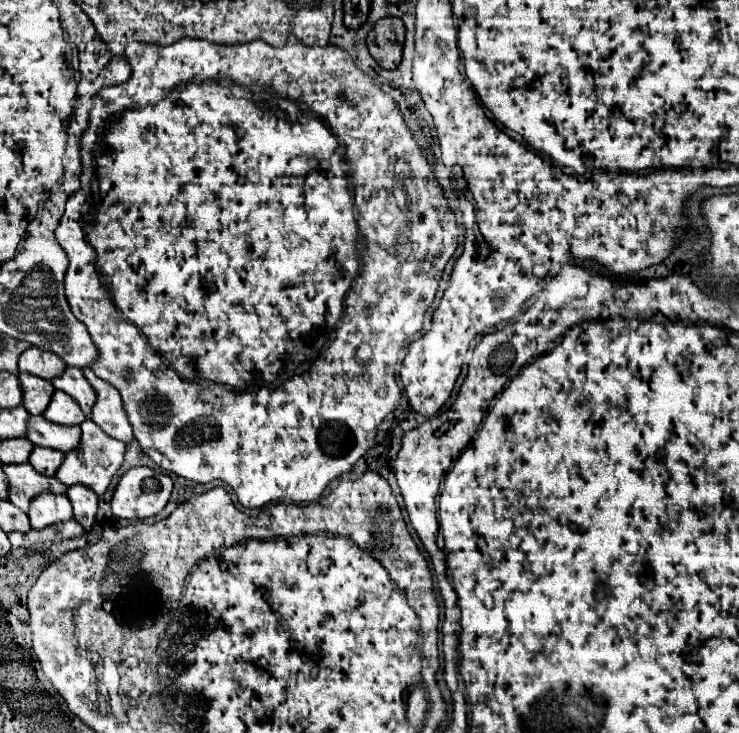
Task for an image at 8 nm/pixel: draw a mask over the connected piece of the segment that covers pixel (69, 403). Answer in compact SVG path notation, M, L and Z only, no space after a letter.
M62 390L54 392L54 396L44 412L44 418L54 424L62 424L62 426L76 426L86 420L80 406L72 400L72 396L68 396Z

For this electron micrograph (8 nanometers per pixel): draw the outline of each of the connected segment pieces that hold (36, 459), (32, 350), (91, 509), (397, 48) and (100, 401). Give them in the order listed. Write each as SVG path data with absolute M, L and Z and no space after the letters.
M36 446L32 450L32 456L30 456L28 462L34 466L36 472L40 472L44 476L54 476L54 472L58 470L58 466L62 464L62 458L64 458L64 454L58 452L58 450Z
M30 346L28 350L24 350L20 354L18 368L20 368L20 372L28 372L28 374L40 376L44 380L52 380L64 372L66 364L54 352Z
M76 484L76 486L70 486L66 494L74 506L74 518L84 526L84 530L90 530L98 510L96 492L92 492L90 488L84 488L84 484Z
M382 18L366 38L372 58L386 70L394 70L402 60L404 22L400 18Z
M90 368L82 370L86 380L90 382L90 386L96 390L96 404L92 408L92 422L98 424L108 436L122 440L122 442L130 442L134 440L132 428L128 418L124 416L124 408L122 408L122 400L120 394L104 380L100 380Z

